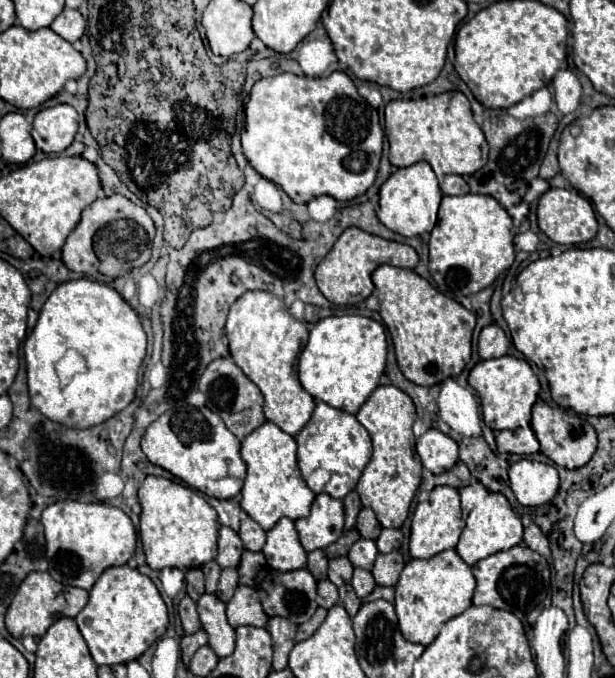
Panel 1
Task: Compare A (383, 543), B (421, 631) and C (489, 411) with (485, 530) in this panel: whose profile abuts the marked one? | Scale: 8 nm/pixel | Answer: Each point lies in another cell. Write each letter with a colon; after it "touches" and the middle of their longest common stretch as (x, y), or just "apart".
A: apart
B: touches (462, 558)
C: apart

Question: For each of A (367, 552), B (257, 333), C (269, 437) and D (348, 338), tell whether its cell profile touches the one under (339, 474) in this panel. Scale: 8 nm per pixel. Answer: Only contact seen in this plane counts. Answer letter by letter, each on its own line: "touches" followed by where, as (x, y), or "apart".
A: apart
B: touches (308, 420)
C: touches (300, 470)
D: touches (335, 407)

